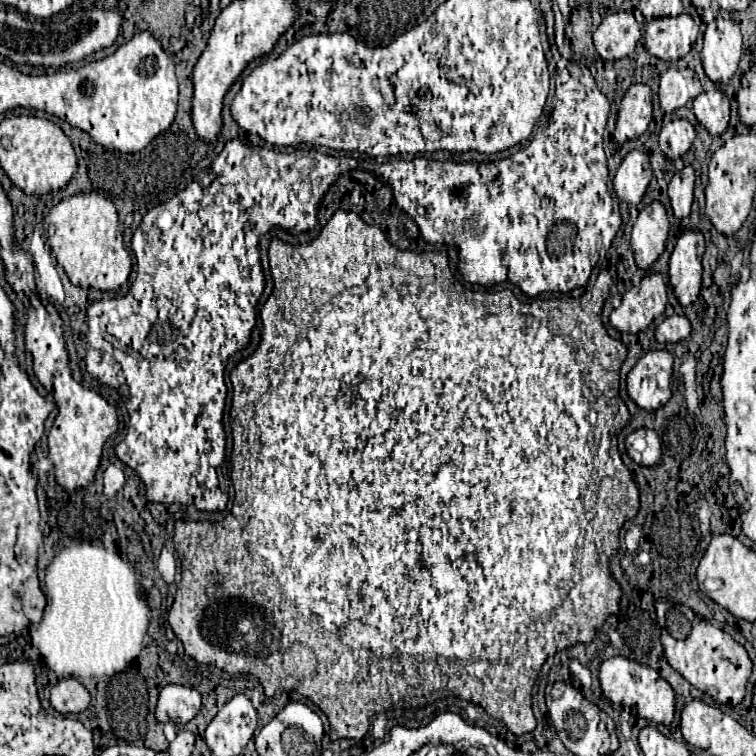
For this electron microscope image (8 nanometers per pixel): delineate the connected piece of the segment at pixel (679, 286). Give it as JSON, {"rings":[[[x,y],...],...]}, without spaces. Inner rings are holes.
{"rings":[[[684,232],[670,256],[670,284],[682,306],[698,300],[702,288],[702,256],[704,236],[700,232]]]}

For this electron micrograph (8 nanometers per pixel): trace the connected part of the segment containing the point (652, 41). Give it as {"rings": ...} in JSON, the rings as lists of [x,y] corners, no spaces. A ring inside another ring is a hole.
{"rings":[[[688,14],[656,18],[646,28],[646,48],[660,60],[684,58],[698,38],[698,26]]]}

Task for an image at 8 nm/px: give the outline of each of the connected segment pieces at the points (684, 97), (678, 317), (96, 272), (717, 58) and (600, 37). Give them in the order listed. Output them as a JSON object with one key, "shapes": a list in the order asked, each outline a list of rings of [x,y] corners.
{"shapes":[[[[668,68],[660,76],[660,106],[664,112],[674,112],[676,108],[686,106],[702,92],[698,76],[690,68]]],[[[674,314],[666,320],[660,322],[660,326],[656,328],[656,340],[660,344],[666,344],[666,342],[680,342],[680,340],[686,340],[690,336],[690,322],[684,314]]],[[[94,192],[64,198],[46,216],[46,226],[50,250],[74,286],[116,292],[128,280],[132,260],[122,242],[118,212],[108,198]]],[[[716,18],[704,32],[702,68],[706,76],[716,84],[726,84],[742,56],[742,34],[736,22]]],[[[616,12],[606,16],[594,32],[594,46],[602,60],[622,60],[634,52],[640,36],[634,14]]]]}

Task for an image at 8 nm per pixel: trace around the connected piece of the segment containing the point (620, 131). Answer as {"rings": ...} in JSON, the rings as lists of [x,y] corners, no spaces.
{"rings":[[[632,84],[622,98],[614,138],[626,142],[642,136],[652,122],[652,90],[646,84]]]}

